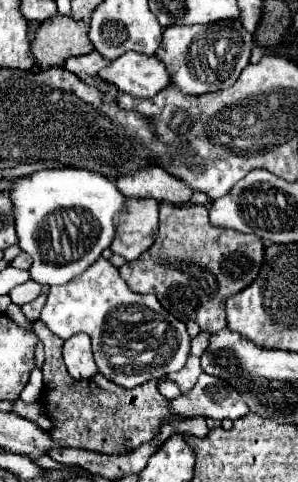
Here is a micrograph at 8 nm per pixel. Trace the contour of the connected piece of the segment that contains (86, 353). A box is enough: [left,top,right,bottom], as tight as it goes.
[63,333,97,379]

